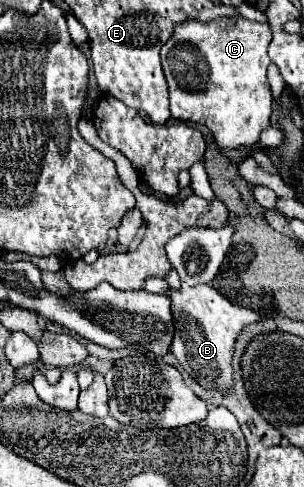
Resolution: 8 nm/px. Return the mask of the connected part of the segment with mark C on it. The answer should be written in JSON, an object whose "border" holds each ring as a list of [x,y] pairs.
{"border":[[[224,16],[210,22],[184,20],[174,26],[172,38],[162,46],[160,58],[164,76],[170,90],[170,112],[176,120],[186,120],[194,124],[204,124],[210,128],[214,140],[222,148],[252,146],[264,128],[270,126],[270,84],[266,78],[266,68],[270,58],[266,54],[272,42],[272,30],[264,22],[248,20],[244,16]]]}

